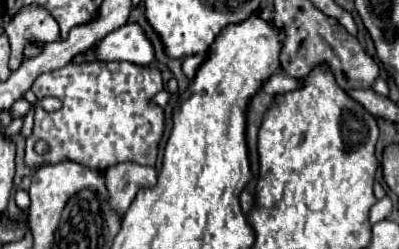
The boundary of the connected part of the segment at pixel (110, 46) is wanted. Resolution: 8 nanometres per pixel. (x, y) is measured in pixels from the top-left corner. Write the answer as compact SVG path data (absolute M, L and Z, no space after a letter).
M125 24L117 30L113 30L111 34L107 34L93 48L89 48L89 50L77 54L77 58L73 58L75 64L95 62L95 60L103 60L103 62L125 60L131 64L147 66L149 62L155 60L155 54L153 54L153 46L145 38L143 30L137 24Z

